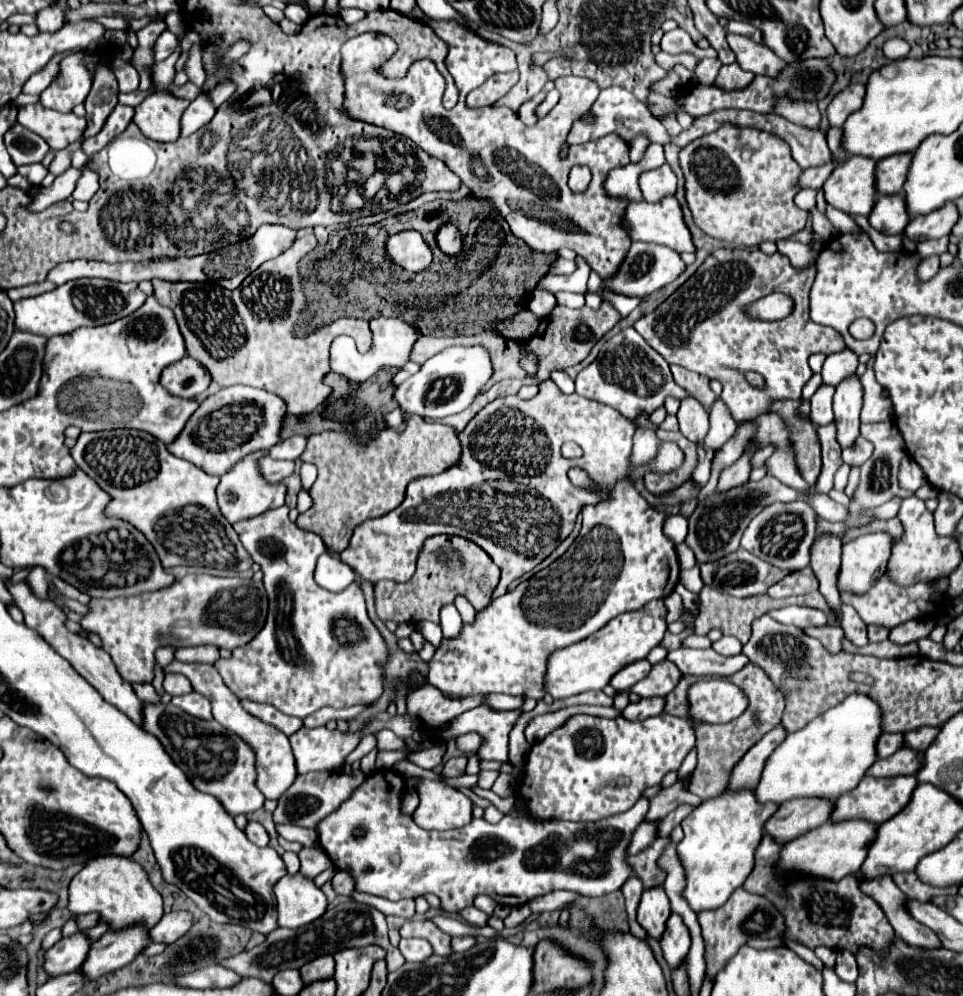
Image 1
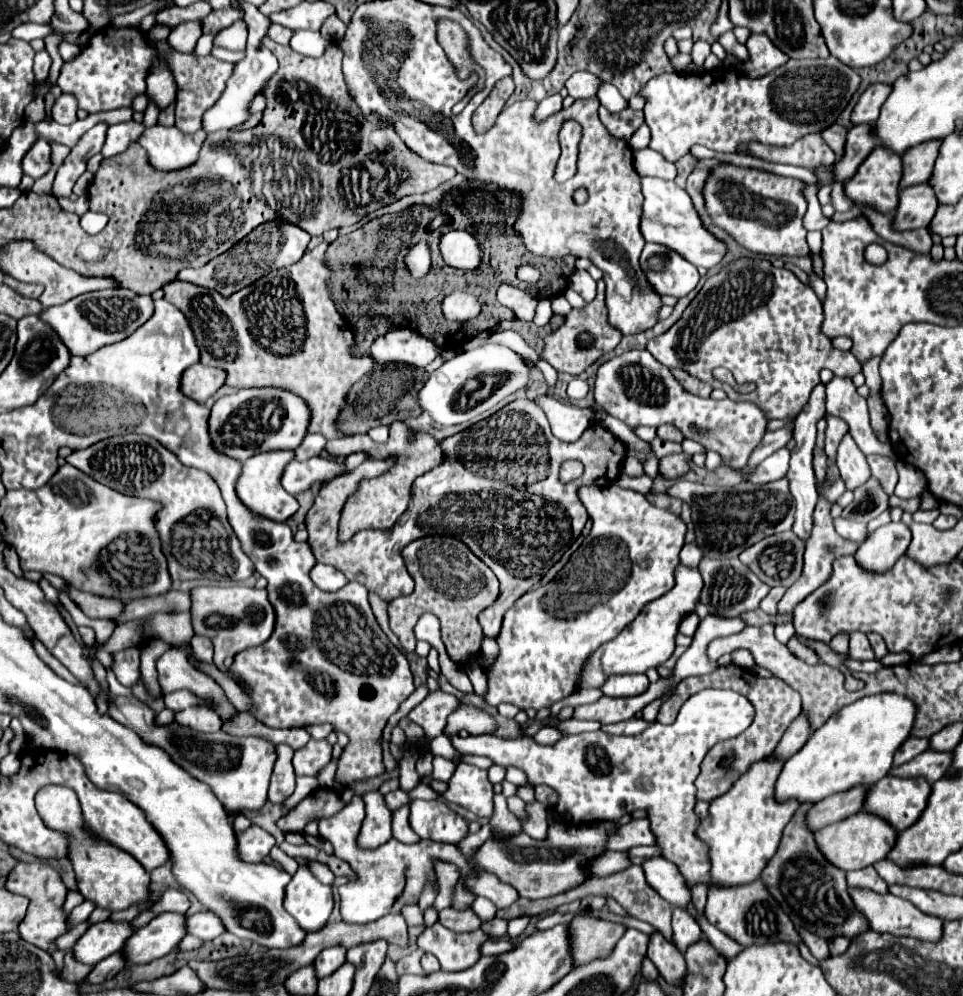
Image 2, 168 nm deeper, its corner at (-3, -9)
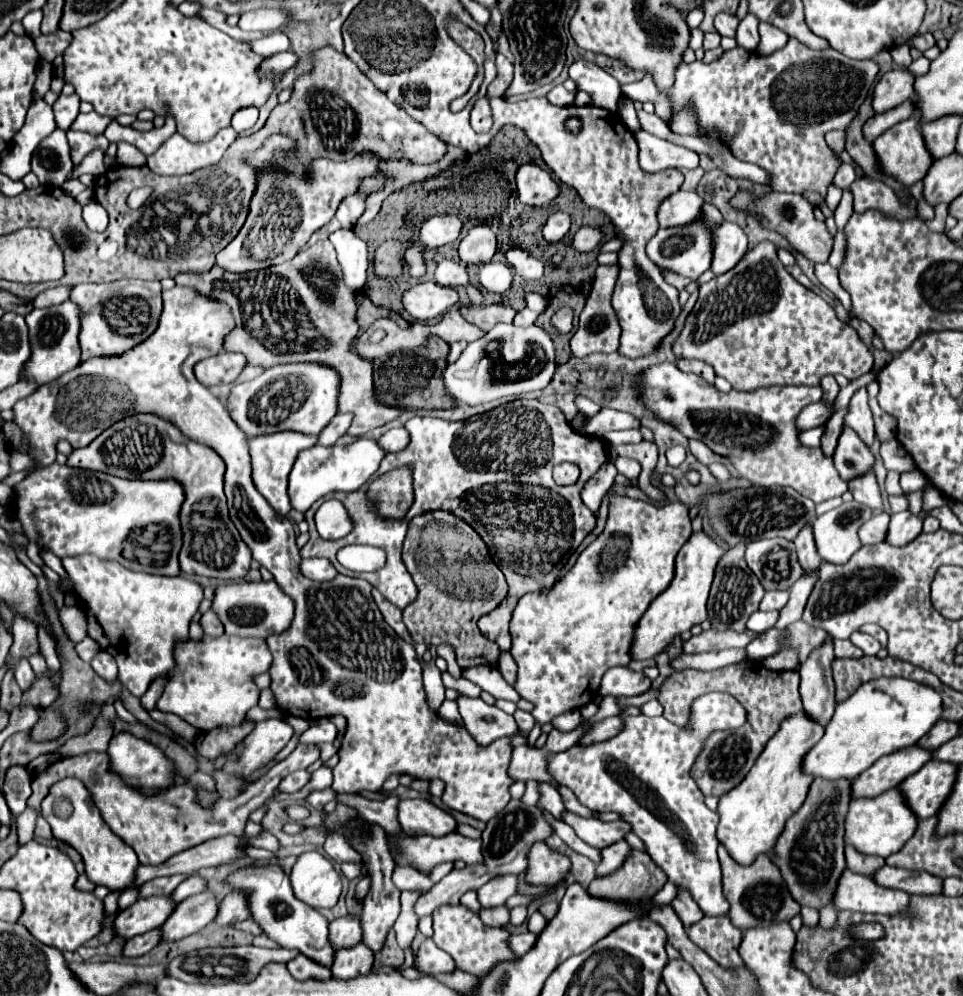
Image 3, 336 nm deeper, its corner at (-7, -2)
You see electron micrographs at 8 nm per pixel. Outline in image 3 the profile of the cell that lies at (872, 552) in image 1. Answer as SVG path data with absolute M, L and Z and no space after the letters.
M902 511L902 513L894 513L890 517L888 535L884 541L888 545L902 547L904 543L910 543L912 539L916 539L916 535L920 535L920 533L922 533L922 517Z

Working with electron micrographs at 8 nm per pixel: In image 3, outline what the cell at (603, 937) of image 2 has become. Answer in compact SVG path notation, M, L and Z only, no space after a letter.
M632 851L616 873L594 879L588 893L598 899L628 899L628 903L636 903L636 899L652 899L666 881L664 871L652 863L648 853Z

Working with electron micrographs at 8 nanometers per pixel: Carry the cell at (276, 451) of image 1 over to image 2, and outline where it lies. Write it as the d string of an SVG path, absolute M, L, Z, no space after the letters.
M306 434L304 442L294 450L296 452L296 460L304 462L312 456L318 456L320 452L324 452L324 446L326 446L326 438L322 434Z

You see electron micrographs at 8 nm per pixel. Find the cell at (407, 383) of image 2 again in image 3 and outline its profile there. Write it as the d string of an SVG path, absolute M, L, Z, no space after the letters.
M442 341L442 347L426 343L420 349L398 351L394 355L382 357L380 363L374 363L374 395L378 403L388 407L400 407L404 411L432 411L432 409L450 409L454 403L442 387L442 371L446 367L448 343Z

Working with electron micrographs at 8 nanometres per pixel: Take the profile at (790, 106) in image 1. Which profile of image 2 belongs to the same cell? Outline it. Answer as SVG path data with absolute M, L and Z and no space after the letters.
M830 126L828 130L822 132L822 138L828 142L828 146L834 150L836 156L844 154L844 144L846 144L846 134L848 130L844 126Z

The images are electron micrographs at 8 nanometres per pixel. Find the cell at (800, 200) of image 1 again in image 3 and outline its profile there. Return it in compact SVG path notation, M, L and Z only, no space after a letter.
M844 163L844 165L838 169L836 177L834 177L834 185L836 185L838 189L846 189L846 187L850 187L854 181L856 181L856 173L854 173L854 167Z

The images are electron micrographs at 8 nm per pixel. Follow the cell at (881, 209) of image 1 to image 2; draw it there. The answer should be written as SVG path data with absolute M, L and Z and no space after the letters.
M928 182L904 188L900 192L900 204L894 212L894 228L896 230L926 228L934 218L936 208L938 198Z

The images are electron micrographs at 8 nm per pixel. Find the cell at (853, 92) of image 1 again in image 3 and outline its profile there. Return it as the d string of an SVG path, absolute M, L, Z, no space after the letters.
M894 69L880 77L874 87L872 109L876 113L884 113L912 97L912 83L914 75L908 69Z

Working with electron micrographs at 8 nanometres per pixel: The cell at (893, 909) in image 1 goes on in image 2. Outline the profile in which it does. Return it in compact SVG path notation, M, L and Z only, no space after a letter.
M868 866L868 868L862 868L862 870L854 870L854 872L846 872L846 880L848 880L848 886L868 888L868 890L876 890L880 894L888 892L888 884L876 874L874 866Z

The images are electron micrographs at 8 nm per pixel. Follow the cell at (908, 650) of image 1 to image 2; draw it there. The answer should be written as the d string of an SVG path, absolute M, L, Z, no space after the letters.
M798 636L804 644L808 644L816 654L818 654L818 658L820 658L820 662L824 662L824 664L828 664L828 666L834 666L834 668L838 668L838 670L842 670L844 674L848 674L848 670L844 668L844 660L848 658L848 656L840 656L840 654L834 654L832 650L830 650L830 646L828 644L822 644L822 642L812 642L812 640L806 640L806 638L802 638L802 636Z

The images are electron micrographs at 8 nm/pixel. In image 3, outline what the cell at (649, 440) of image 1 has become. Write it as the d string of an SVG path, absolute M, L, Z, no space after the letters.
M668 361L650 365L630 375L630 379L642 405L656 419L680 429L688 439L706 443L714 453L732 459L740 477L746 477L754 485L788 485L814 503L840 497L848 489L844 479L836 475L832 457L826 457L820 447L808 449L798 443L794 419L802 407L820 401L820 387L768 387L752 393L732 389L730 393L720 393L704 379L684 373Z

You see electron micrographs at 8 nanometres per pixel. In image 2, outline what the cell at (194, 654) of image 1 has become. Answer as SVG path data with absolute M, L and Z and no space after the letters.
M194 634L192 640L192 650L196 654L196 658L200 658L202 662L208 662L212 664L212 654L214 654L214 646L212 646L212 640L206 638L206 636L200 636L200 634Z

